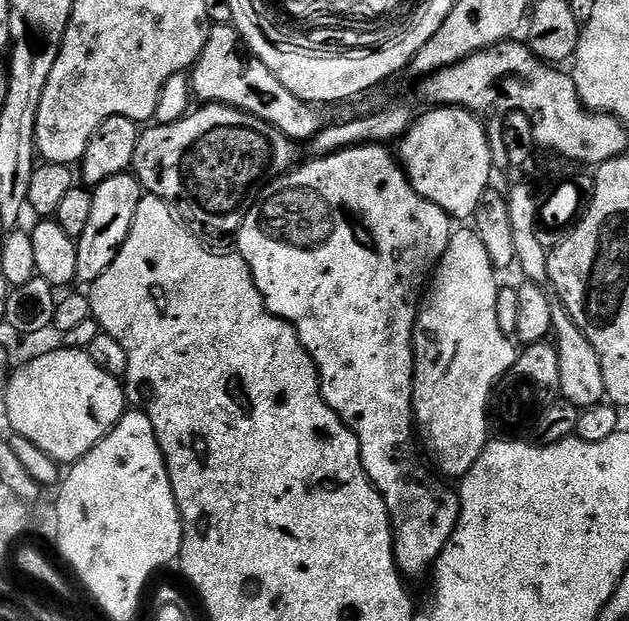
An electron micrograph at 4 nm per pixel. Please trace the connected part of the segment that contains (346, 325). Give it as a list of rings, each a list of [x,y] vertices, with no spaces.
[[[365,143],[359,147],[345,147],[344,150],[331,155],[313,158],[307,163],[300,164],[301,162],[299,162],[297,165],[291,166],[284,175],[271,178],[265,184],[267,187],[263,186],[257,192],[257,195],[259,194],[258,200],[256,200],[256,195],[253,202],[245,208],[242,224],[238,226],[236,251],[248,265],[248,269],[256,281],[256,289],[260,289],[262,299],[266,302],[266,308],[296,329],[304,349],[318,367],[318,378],[322,380],[324,401],[346,422],[351,433],[357,437],[362,454],[362,467],[366,470],[366,475],[372,481],[372,485],[380,493],[380,497],[384,497],[384,505],[390,514],[390,527],[394,531],[394,559],[398,563],[399,571],[406,577],[422,575],[425,571],[427,574],[433,568],[444,545],[450,540],[456,529],[460,505],[458,504],[457,490],[453,486],[445,487],[441,483],[443,480],[425,462],[422,464],[418,460],[420,447],[416,442],[414,421],[414,322],[418,319],[420,296],[423,294],[434,268],[437,267],[438,262],[441,261],[448,249],[452,220],[449,215],[444,213],[444,209],[432,205],[432,201],[420,197],[420,193],[416,193],[416,189],[412,189],[410,179],[403,171],[402,164],[398,162],[395,152],[389,146],[381,143]]]

